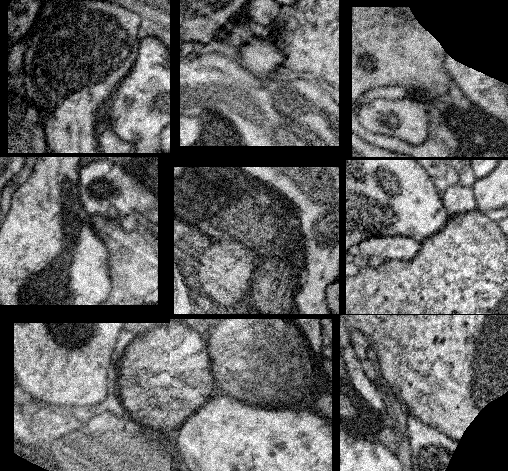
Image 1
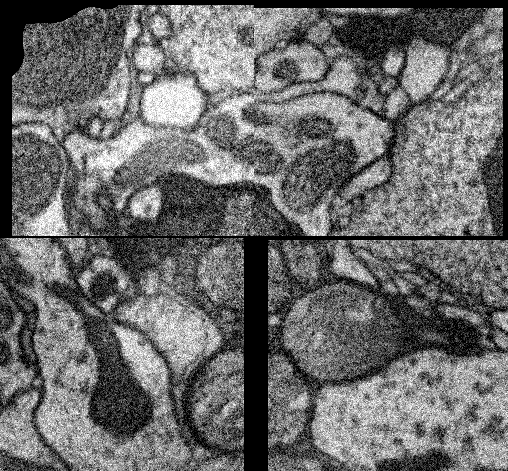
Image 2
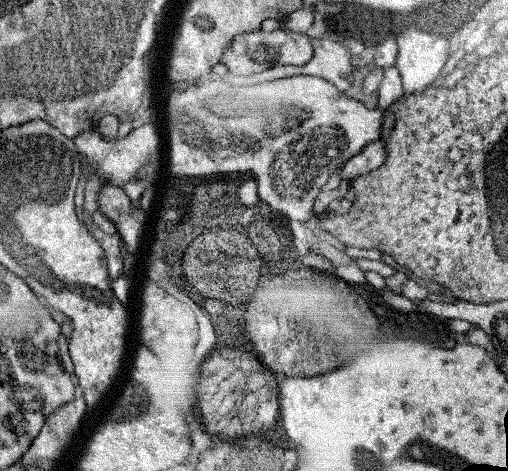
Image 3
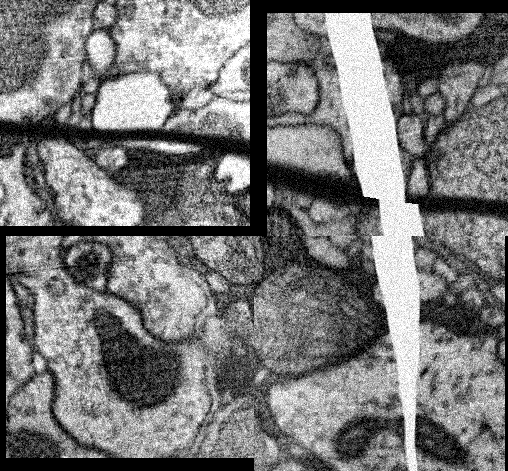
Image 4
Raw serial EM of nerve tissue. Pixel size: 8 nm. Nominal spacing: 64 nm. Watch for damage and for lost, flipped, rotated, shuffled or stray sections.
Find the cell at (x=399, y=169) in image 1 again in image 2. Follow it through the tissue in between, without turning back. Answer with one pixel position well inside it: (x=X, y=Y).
(x=302, y=152)

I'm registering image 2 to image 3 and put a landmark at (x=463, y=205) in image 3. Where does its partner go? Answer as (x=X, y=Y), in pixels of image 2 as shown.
(x=469, y=216)

